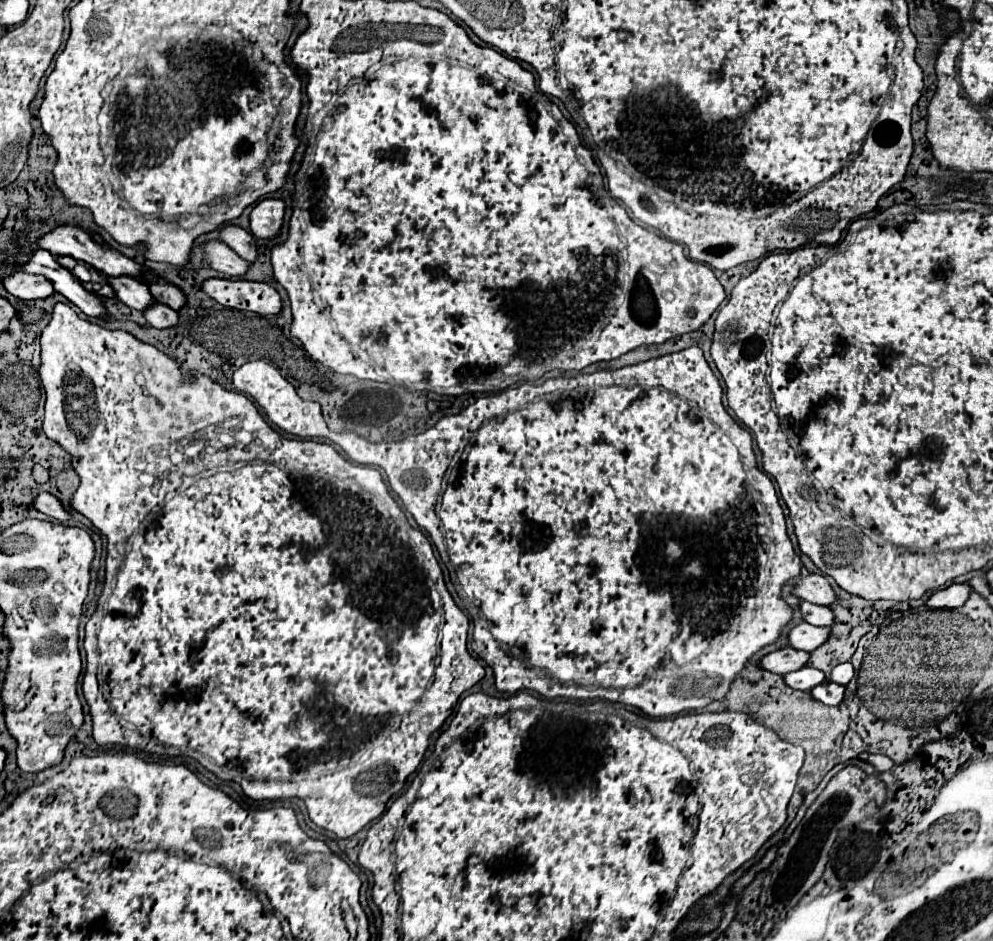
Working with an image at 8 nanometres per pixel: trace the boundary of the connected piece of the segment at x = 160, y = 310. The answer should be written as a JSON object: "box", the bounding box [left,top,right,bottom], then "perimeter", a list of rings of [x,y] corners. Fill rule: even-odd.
{"box":[144,302,178,330],"perimeter":[[[156,302],[154,306],[150,306],[150,310],[146,310],[144,318],[146,318],[146,322],[148,322],[150,326],[154,326],[154,328],[158,328],[158,330],[172,328],[172,326],[178,324],[178,312],[170,310],[168,306],[158,304],[158,302]]]}

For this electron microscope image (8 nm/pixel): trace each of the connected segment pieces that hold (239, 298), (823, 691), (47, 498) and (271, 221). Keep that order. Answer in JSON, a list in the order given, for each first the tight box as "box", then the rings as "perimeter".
[{"box":[202,278,282,316],"perimeter":[[[210,278],[204,282],[202,290],[224,308],[248,310],[260,316],[274,316],[282,310],[280,296],[270,284]]]},{"box":[810,682,844,706],"perimeter":[[[822,682],[818,686],[814,686],[810,690],[812,698],[826,704],[826,706],[836,706],[842,702],[844,698],[844,686],[842,684],[834,684],[834,682]]]},{"box":[32,492,70,524],"perimeter":[[[40,492],[40,494],[34,498],[32,506],[34,506],[38,512],[50,516],[54,522],[60,522],[60,524],[64,524],[66,518],[70,518],[70,514],[64,510],[64,506],[62,506],[56,498],[52,498],[50,492]]]},{"box":[250,198,284,240],"perimeter":[[[266,198],[258,202],[250,214],[250,232],[256,238],[272,240],[280,234],[282,220],[284,220],[284,202],[276,198]]]}]

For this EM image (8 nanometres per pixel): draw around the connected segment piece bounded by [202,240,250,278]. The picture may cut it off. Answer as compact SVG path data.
M212 240L212 242L206 242L202 246L202 250L206 252L206 258L210 262L210 266L230 278L240 278L248 272L250 268L250 262L246 262L244 258L240 258L232 248L228 248L224 242L218 242L218 240Z

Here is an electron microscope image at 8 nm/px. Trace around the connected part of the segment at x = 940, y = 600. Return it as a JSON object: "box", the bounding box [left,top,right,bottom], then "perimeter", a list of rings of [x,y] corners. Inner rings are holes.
{"box":[926,584,972,610],"perimeter":[[[952,584],[948,588],[934,592],[926,600],[926,606],[934,608],[934,610],[954,610],[954,608],[962,606],[962,602],[966,602],[970,592],[972,592],[972,588],[968,584]]]}

